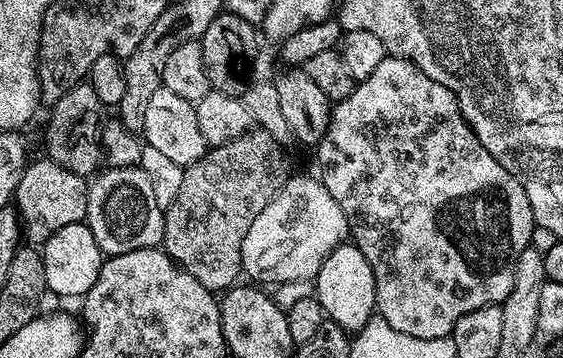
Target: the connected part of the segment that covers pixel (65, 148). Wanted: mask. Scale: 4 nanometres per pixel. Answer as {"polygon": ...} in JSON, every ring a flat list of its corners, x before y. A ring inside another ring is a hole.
{"polygon":[[79,82,73,84,68,94,53,104,49,112,45,155,52,162,64,166,64,170,72,170,72,174,83,178,93,177,99,171,102,160,102,125,108,116,107,105,96,98,96,90,92,90,89,82]]}

